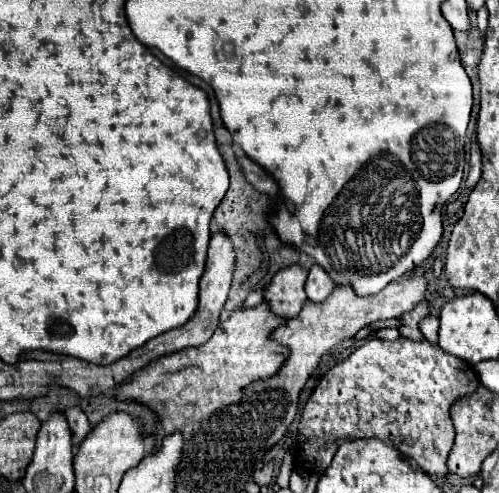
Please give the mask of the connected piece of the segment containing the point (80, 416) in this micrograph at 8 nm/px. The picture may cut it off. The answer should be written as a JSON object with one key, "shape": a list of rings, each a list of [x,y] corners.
{"shape":[[[73,406],[73,408],[65,410],[65,418],[67,418],[69,430],[71,430],[71,436],[73,436],[73,444],[81,444],[91,430],[85,412],[79,406]]]}

